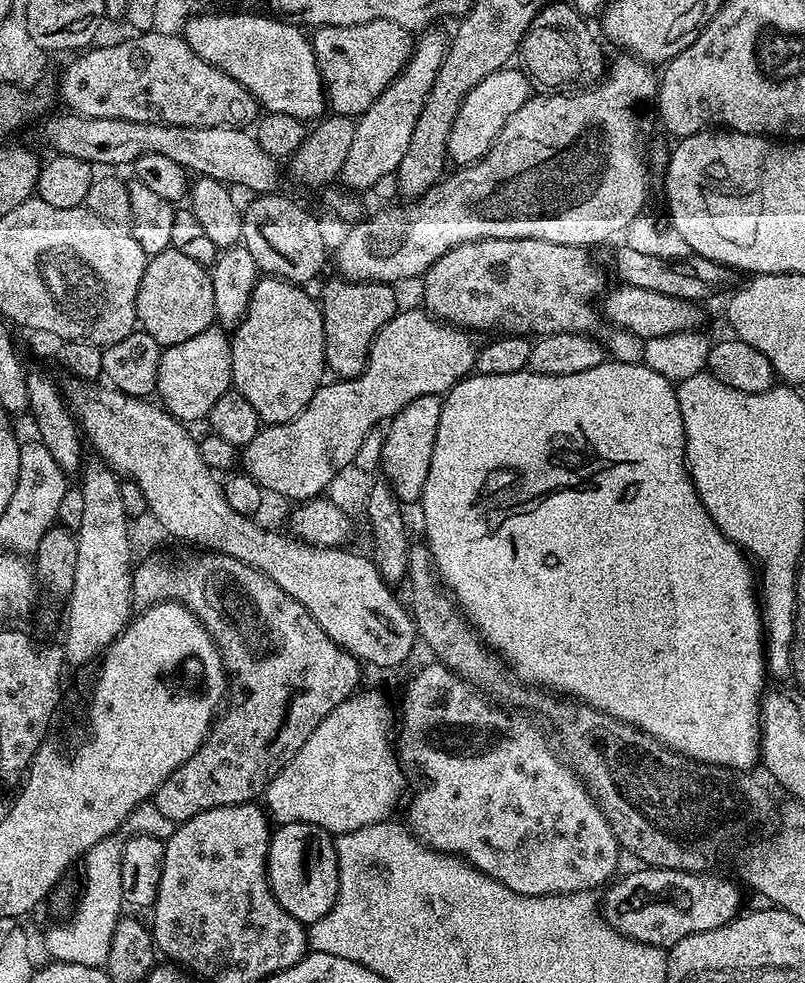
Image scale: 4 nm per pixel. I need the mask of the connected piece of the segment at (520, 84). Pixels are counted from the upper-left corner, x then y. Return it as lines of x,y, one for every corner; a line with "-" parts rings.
519,67
500,68
494,74
489,74
466,94
462,106
458,106
458,118
454,118
454,126
448,138
448,159
456,166
477,164
492,149
492,143
498,138
502,126
515,114
522,110
524,103
530,99
528,79

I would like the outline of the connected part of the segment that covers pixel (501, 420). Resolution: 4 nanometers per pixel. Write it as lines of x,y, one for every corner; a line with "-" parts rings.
614,359
594,366
594,370
582,370
582,374
547,376
531,370
518,374
486,374
485,376
469,374
456,383
443,397
438,418
438,434
434,438
434,454
430,458
430,474
426,474
424,495
420,497
418,507
424,511
424,535
422,536
432,552
437,577
442,581
443,587
454,597
460,612
467,617
467,621
475,629
477,635
505,661
519,681
528,686
541,684
552,692
560,692
556,694
563,694
574,701
580,701
598,711
606,712
615,720
631,724
636,729
640,729
644,735
652,736
658,743
663,744
665,748
671,748
679,756
687,756
688,759
696,760
699,764
717,764
719,768
730,768
741,774
747,773
752,770
748,768
758,764
760,760
760,705
766,691
766,685
764,685
765,632
764,622
761,619
761,602
758,599
758,580
757,577
756,580
752,577
753,565
744,549
739,548
731,540
727,540
722,530
718,530
706,506
702,506
696,487
692,485
692,477
688,474
688,462
684,459
684,423
682,414
678,410
678,398
672,382
661,374
656,374
643,362
623,364

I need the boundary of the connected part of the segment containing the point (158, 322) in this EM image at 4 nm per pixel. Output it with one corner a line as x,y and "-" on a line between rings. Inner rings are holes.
172,247
151,257
142,276
142,286
138,288
136,318
139,327
150,334
161,349
187,342
194,334
202,334
217,323
211,271
194,262
194,258
178,254

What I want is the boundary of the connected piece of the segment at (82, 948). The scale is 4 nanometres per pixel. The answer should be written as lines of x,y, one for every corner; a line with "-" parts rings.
119,835
107,836
84,853
84,884
80,888
80,897
76,900
76,913
65,924
56,924
44,936
44,948
49,957
57,961
72,961
87,964
107,961
110,954
110,942
114,938
116,923
122,918
120,886
120,850
122,840

